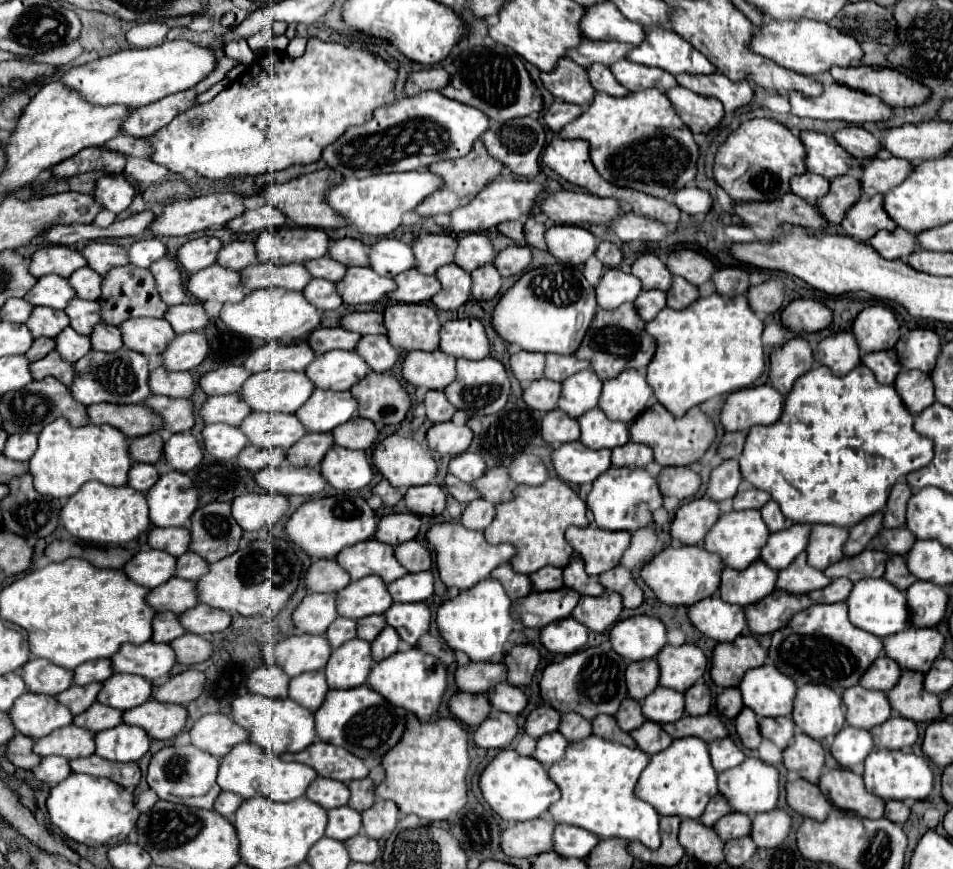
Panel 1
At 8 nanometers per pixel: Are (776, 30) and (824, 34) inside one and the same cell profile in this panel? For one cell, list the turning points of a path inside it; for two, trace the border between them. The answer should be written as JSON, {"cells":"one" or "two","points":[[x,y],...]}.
{"cells":"one","points":[[800,40]]}

